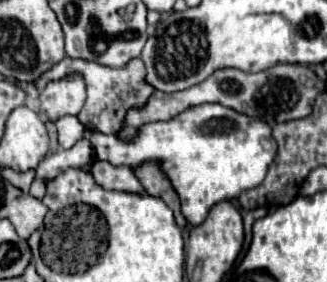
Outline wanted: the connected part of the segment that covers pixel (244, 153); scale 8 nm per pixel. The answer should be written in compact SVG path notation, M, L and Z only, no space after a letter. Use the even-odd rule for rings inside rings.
M217 103L191 107L169 121L145 123L131 141L95 131L85 131L85 137L91 141L95 155L111 165L135 169L145 161L161 161L161 171L175 187L181 199L181 213L191 225L201 225L215 203L235 199L241 191L257 187L277 153L267 123L247 119L247 115ZM265 141L269 147L265 147Z

